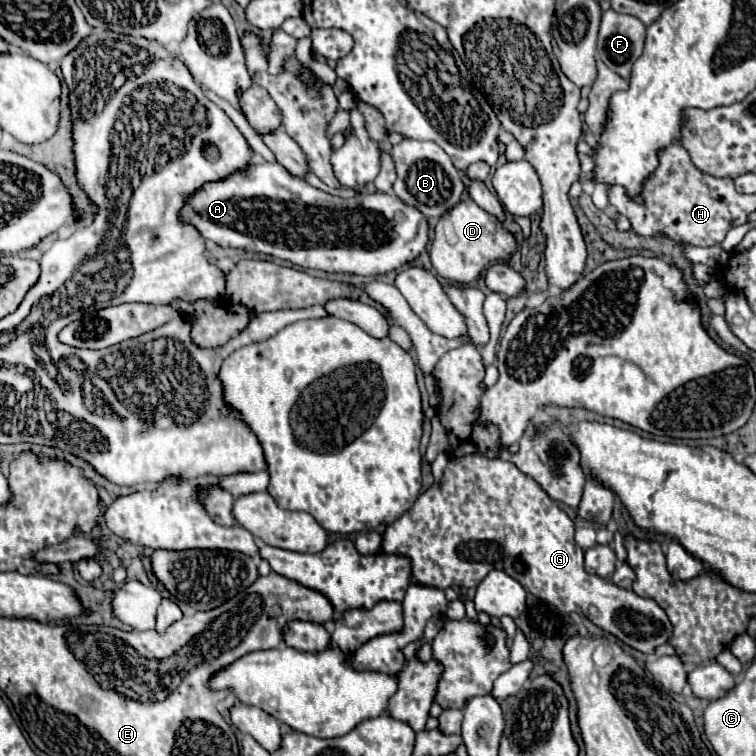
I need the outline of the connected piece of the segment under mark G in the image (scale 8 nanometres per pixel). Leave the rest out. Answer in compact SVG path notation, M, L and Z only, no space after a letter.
M472 454L460 460L450 460L442 484L434 484L430 490L418 496L414 506L392 522L382 540L386 554L406 554L412 558L412 580L446 590L448 586L470 588L478 586L482 578L498 568L516 578L536 598L550 602L560 612L584 614L590 622L620 638L624 644L652 654L656 646L666 644L672 636L672 624L666 612L650 598L636 596L632 590L618 588L606 578L590 576L584 570L582 548L574 542L574 522L566 516L558 504L548 498L540 484L526 474L520 474L512 462L486 460L480 454Z

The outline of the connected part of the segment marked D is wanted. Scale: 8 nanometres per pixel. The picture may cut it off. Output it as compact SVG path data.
M470 198L458 202L436 224L436 236L430 248L432 270L438 278L452 286L470 286L482 278L484 268L492 260L508 258L516 250L514 236L488 212L484 212Z

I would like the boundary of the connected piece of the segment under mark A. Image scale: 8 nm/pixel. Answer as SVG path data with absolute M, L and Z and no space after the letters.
M266 145L263 150L262 148L259 149L257 152L252 151L252 162L244 172L236 172L236 174L228 176L226 180L206 184L194 196L190 196L186 206L182 208L182 218L186 222L192 222L206 240L218 242L220 246L226 246L226 248L232 246L232 248L244 248L244 250L252 250L252 252L260 252L260 254L270 254L270 256L288 260L288 262L292 262L296 266L302 266L302 268L316 268L316 270L324 270L324 272L350 272L350 274L360 274L360 276L378 276L378 274L394 272L394 270L414 262L426 250L426 244L430 242L430 238L428 238L428 220L414 206L408 206L406 202L402 202L394 194L384 194L384 192L358 192L352 198L340 198L340 196L322 192L322 190L310 186L304 178L296 178L296 176L288 174L288 170L284 170L284 166L280 166Z

